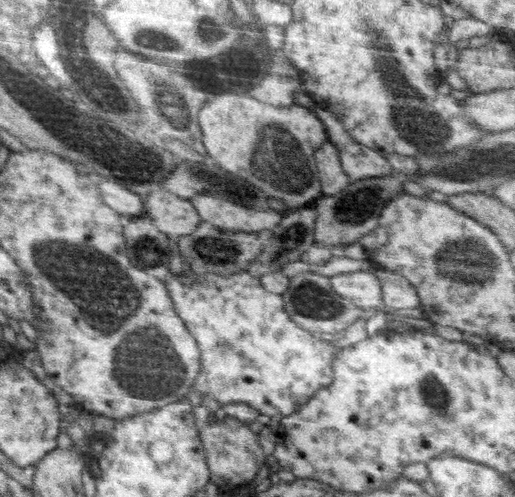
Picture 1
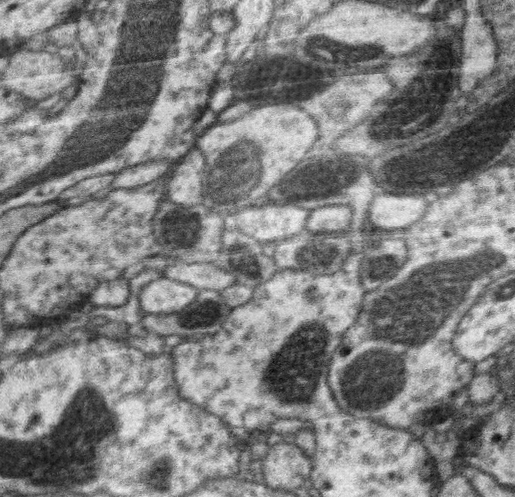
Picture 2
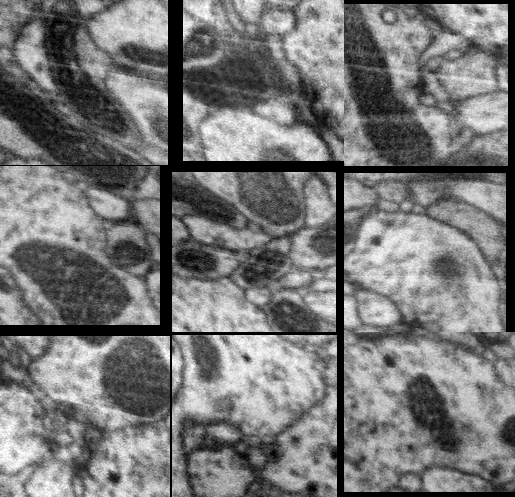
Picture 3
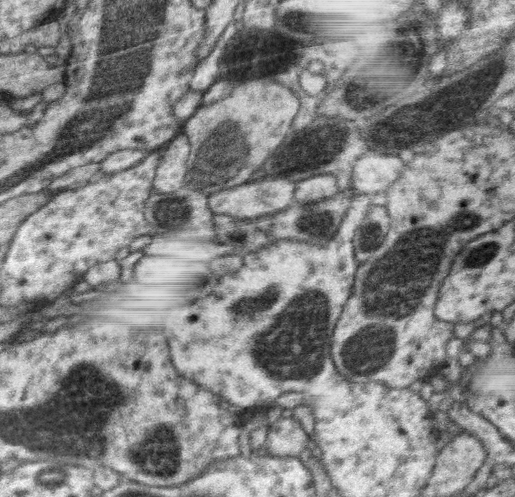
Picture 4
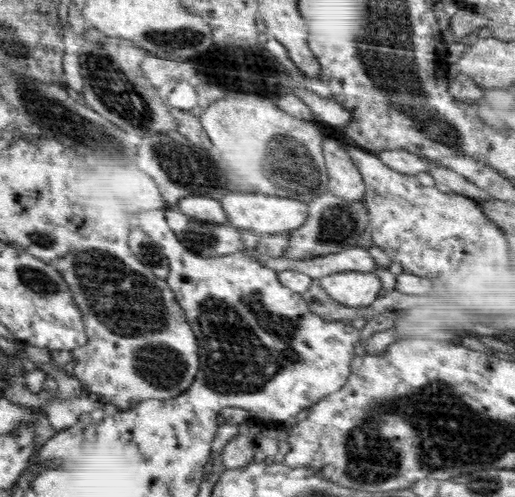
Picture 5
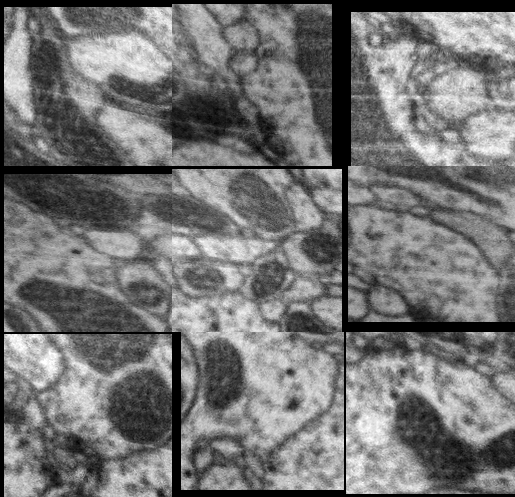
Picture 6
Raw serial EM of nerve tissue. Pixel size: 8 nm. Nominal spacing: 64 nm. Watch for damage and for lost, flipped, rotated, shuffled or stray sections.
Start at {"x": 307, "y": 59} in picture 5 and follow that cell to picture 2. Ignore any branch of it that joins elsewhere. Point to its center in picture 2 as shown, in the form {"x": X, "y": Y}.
{"x": 254, "y": 9}

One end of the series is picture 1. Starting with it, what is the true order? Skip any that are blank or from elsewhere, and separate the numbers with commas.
1, 3, 6, 2, 4, 5

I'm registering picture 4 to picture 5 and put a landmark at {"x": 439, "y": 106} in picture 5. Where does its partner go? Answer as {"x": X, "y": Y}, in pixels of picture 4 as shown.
{"x": 79, "y": 109}

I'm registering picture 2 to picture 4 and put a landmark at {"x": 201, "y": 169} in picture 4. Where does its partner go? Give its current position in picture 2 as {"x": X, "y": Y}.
{"x": 216, "y": 185}

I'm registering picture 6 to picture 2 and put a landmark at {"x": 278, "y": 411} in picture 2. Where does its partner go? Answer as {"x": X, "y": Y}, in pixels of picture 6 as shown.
{"x": 234, "y": 432}

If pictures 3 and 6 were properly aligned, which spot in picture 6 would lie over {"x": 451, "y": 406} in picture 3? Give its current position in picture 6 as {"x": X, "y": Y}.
{"x": 445, "y": 422}

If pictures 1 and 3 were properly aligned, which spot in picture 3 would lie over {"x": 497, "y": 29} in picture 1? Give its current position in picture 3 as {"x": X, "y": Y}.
{"x": 477, "y": 42}

